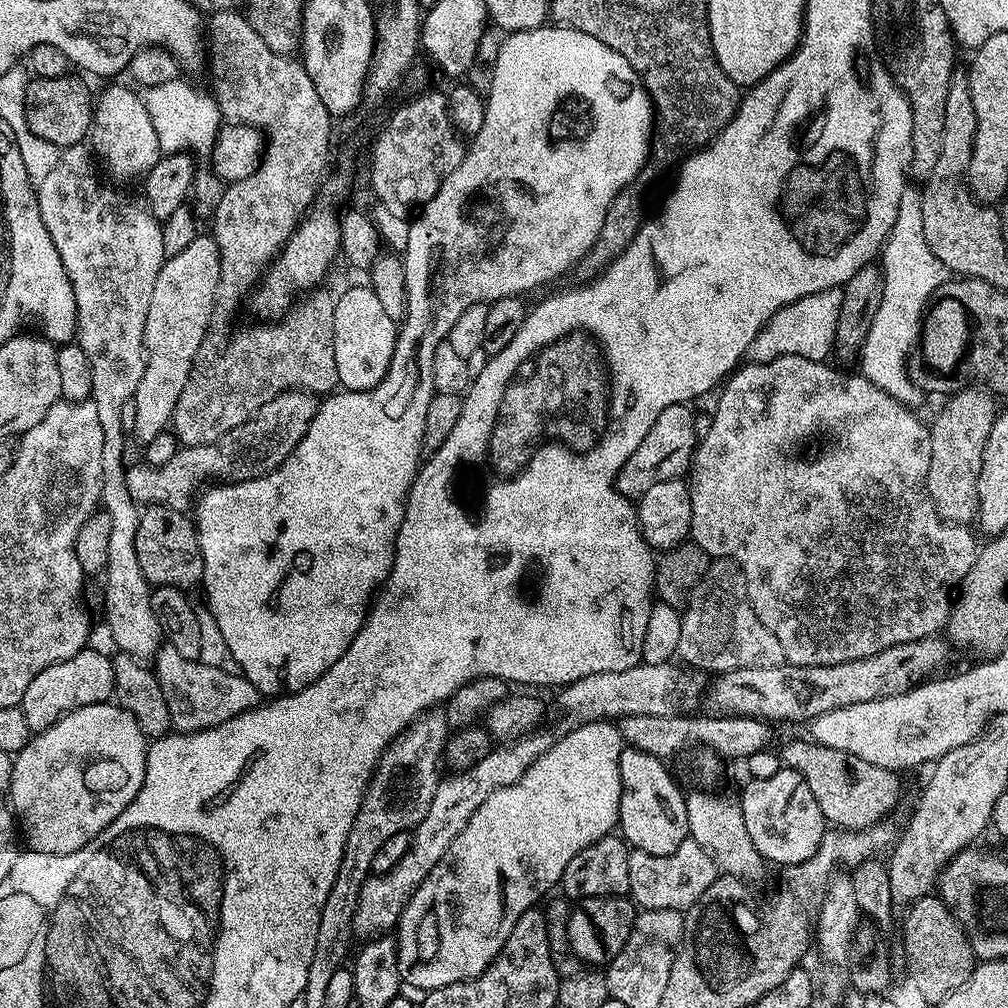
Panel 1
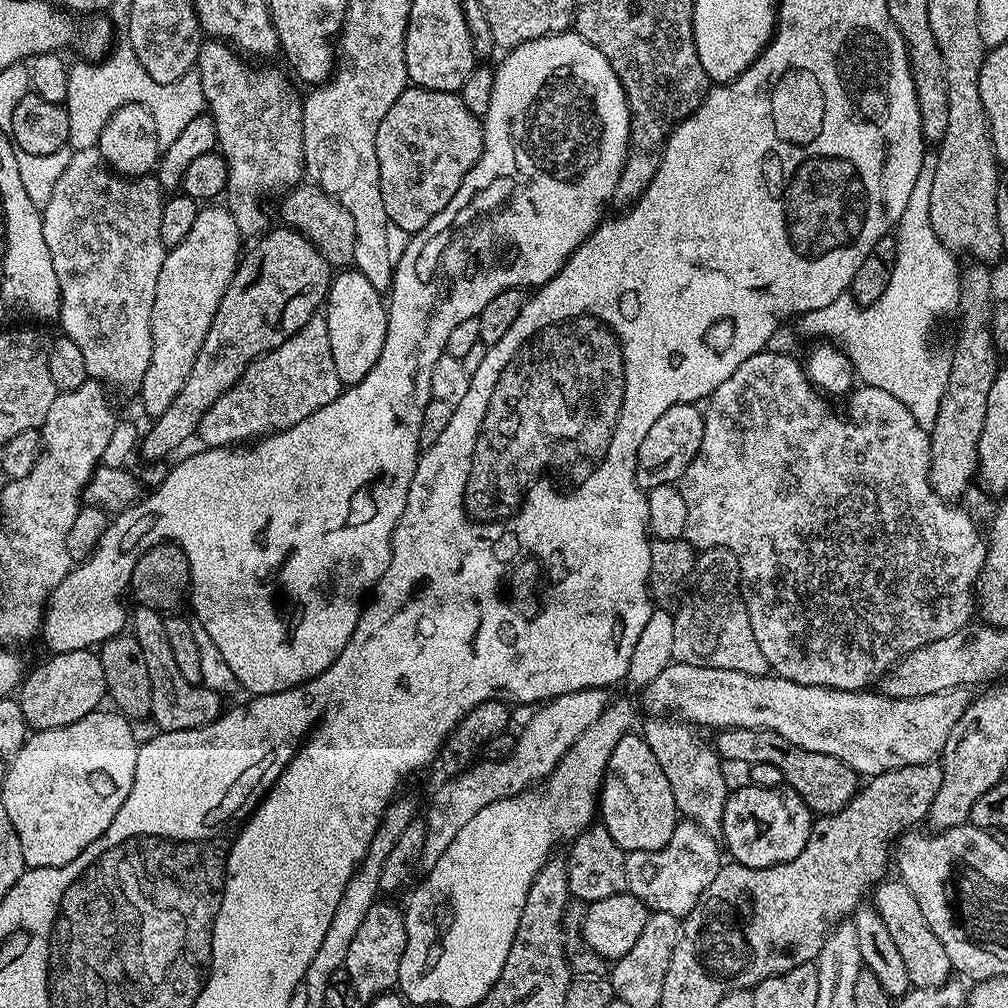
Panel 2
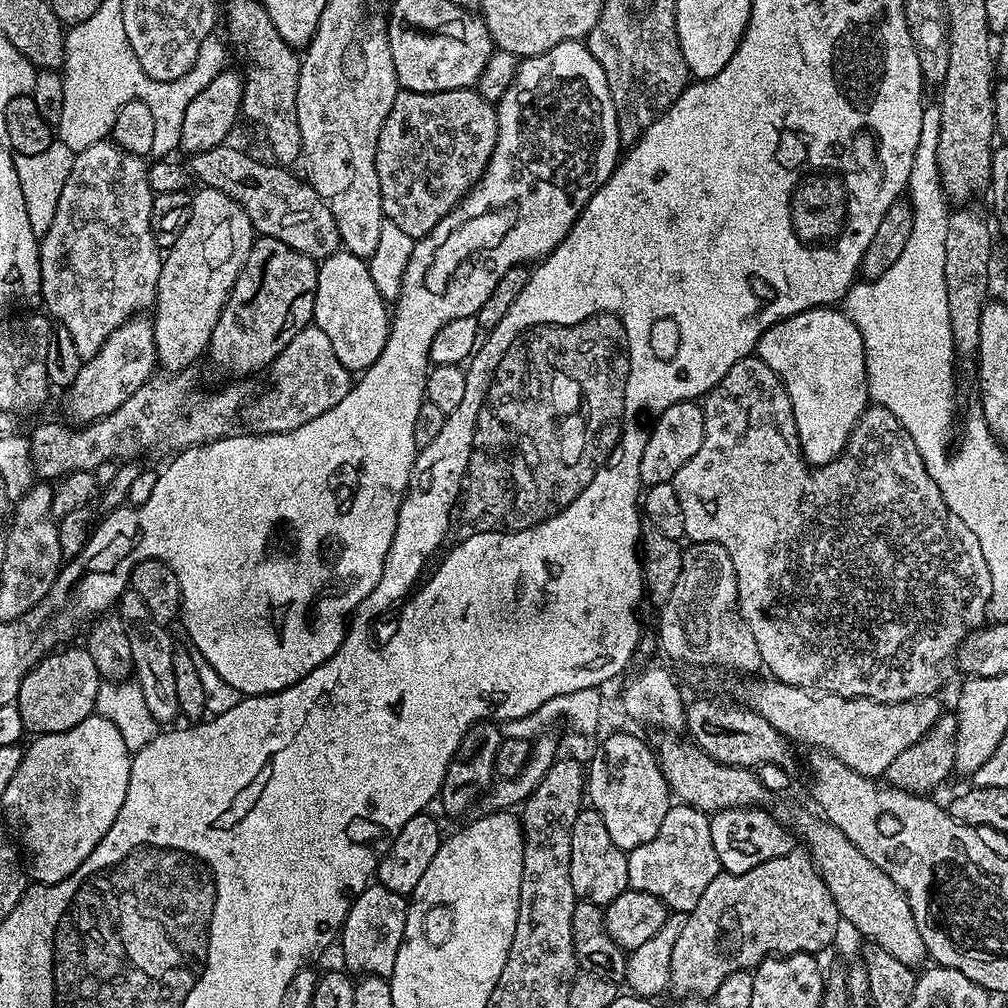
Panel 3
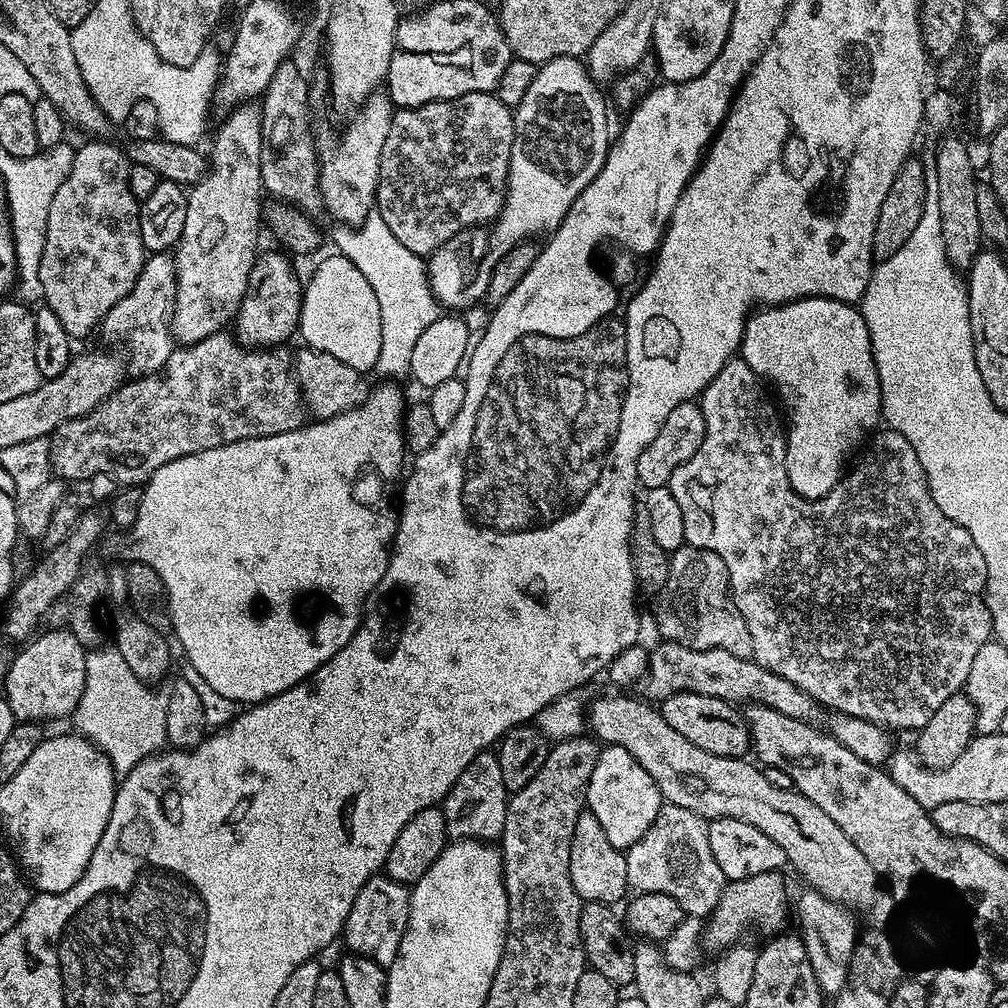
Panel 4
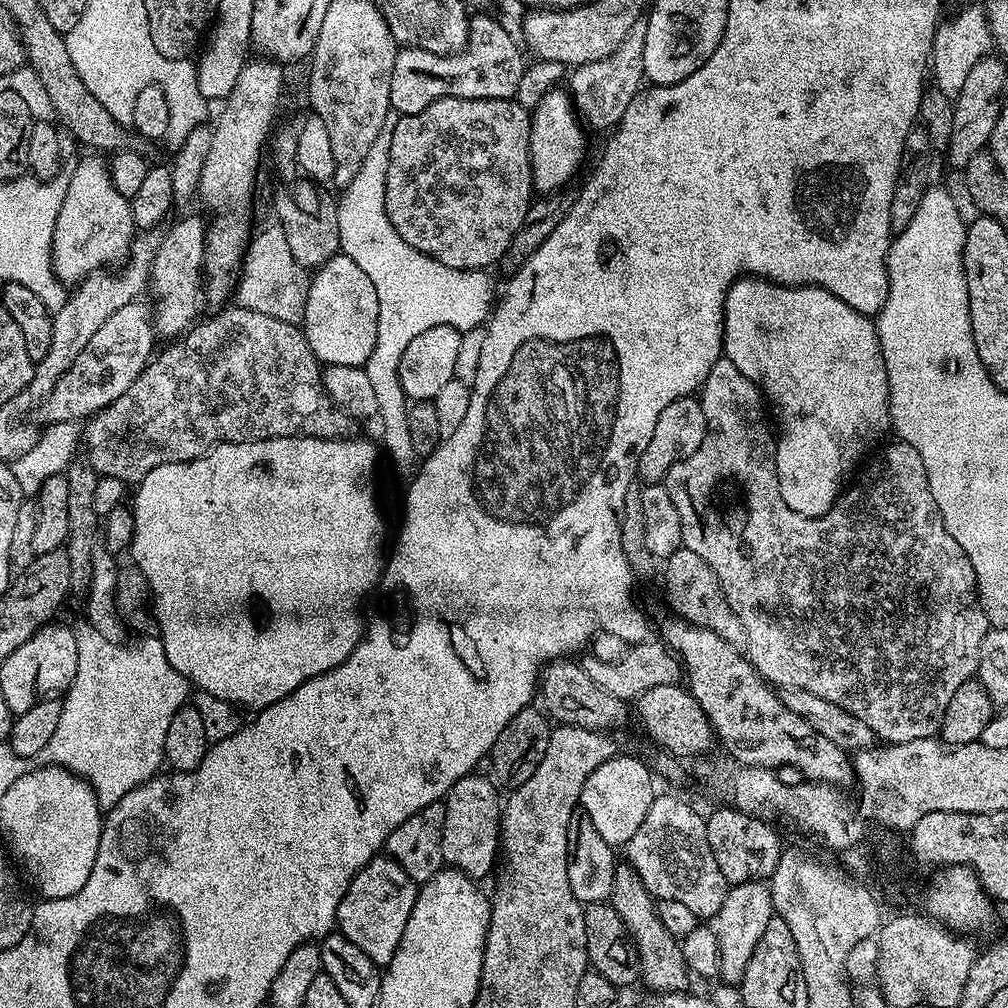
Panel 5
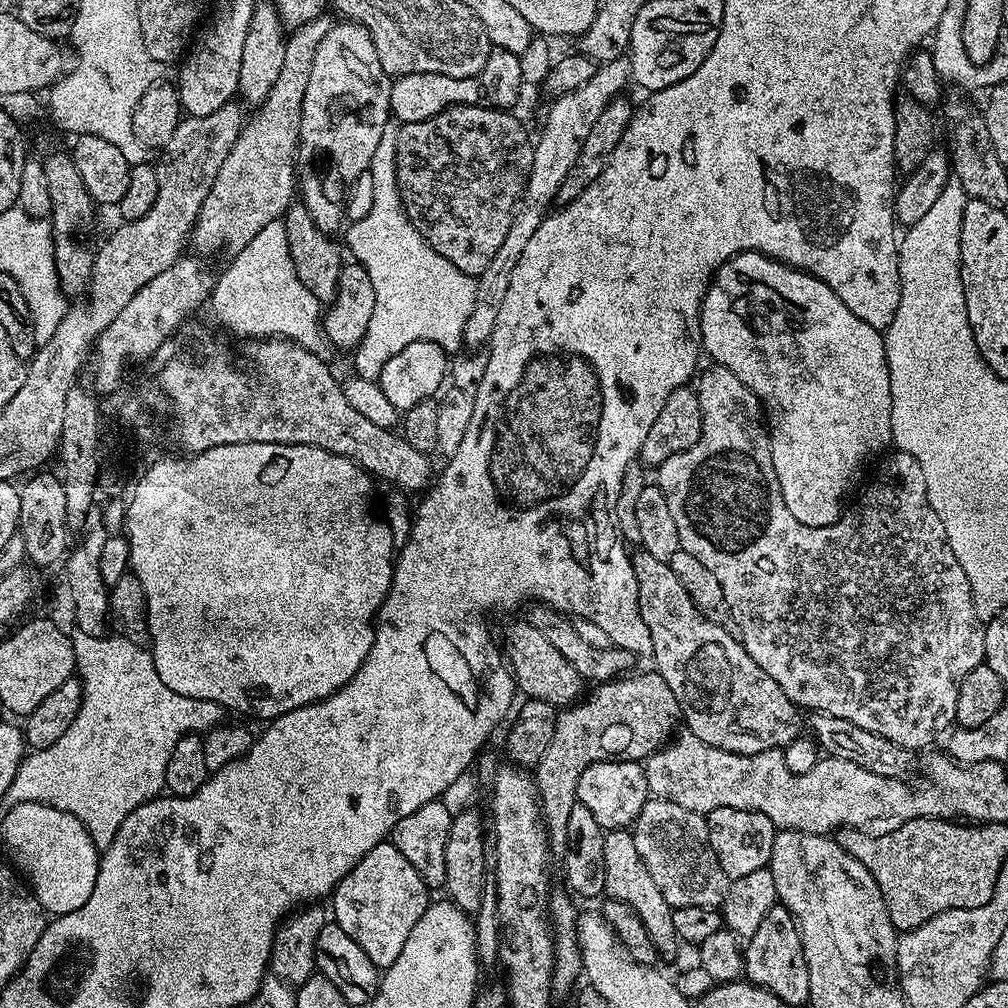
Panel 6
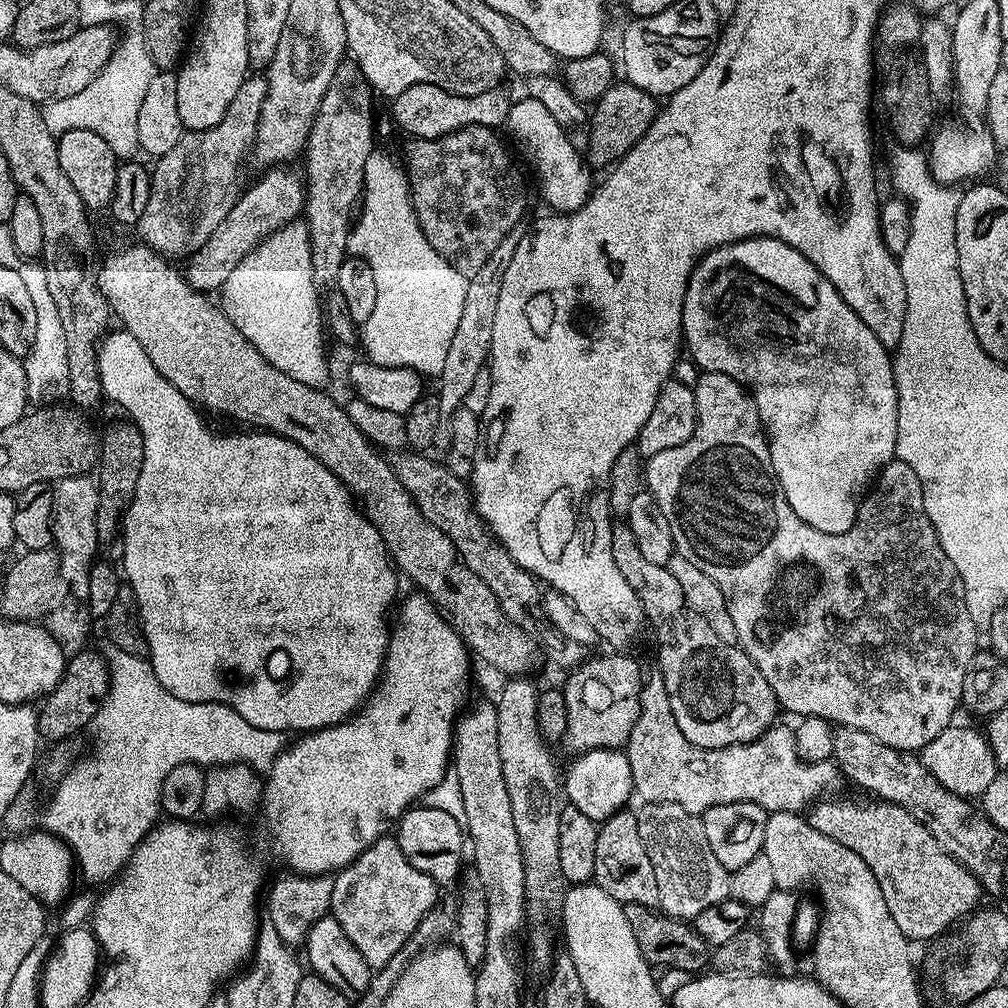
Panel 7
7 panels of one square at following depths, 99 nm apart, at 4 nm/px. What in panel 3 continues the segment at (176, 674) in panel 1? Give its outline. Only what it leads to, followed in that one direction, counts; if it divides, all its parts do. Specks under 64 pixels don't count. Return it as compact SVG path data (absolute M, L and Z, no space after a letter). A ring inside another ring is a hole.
M126 590L118 598L118 615L121 620L131 622L128 624L128 637L134 665L134 680L142 690L142 698L146 702L146 710L156 719L157 725L168 726L172 719L180 716L178 706L178 690L174 690L174 666L172 665L172 649L174 641L168 633L169 629L153 620L146 610L146 602L138 598L138 594Z

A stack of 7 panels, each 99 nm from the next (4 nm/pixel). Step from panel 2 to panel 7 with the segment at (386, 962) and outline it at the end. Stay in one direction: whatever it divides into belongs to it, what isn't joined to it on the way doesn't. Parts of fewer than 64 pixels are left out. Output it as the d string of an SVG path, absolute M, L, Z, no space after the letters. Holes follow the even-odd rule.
M385 834L369 846L359 858L335 873L332 882L330 914L346 930L346 938L358 946L369 968L386 966L414 934L422 918L437 907L438 886L426 874L406 862L406 854L391 835Z

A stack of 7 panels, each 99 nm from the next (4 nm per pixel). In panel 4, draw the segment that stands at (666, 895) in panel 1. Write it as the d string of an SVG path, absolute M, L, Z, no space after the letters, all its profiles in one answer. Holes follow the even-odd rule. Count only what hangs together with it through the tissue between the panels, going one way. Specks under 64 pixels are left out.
M661 803L658 818L654 818L650 830L646 830L646 834L642 834L642 838L638 838L638 842L634 842L634 846L630 846L624 852L629 889L636 894L642 892L670 894L670 898L674 898L674 902L682 906L685 914L706 918L714 910L726 883L722 866L714 862L714 853L710 851L708 826L709 821L703 820L690 810L682 810L682 806Z

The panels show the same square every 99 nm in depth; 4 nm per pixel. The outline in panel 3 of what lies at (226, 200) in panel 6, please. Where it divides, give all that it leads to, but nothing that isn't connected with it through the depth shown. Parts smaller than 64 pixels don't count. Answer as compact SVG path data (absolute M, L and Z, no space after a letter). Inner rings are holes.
M133 318L127 320L98 350L98 354L87 357L78 370L78 378L66 389L64 412L73 425L83 426L114 414L118 406L126 402L157 371L156 347L151 319Z

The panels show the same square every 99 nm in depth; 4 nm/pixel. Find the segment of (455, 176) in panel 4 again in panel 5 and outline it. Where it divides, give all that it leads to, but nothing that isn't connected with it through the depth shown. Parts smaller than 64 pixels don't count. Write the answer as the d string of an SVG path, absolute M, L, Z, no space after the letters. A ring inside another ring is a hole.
M447 96L436 100L426 110L418 114L400 116L394 128L394 136L390 145L389 170L386 171L386 214L398 230L402 242L410 242L414 250L442 262L442 266L461 270L488 270L491 264L499 265L508 252L514 234L522 226L529 208L534 203L534 185L532 182L532 159L530 158L530 134L532 133L532 117L529 109L523 108L515 98L510 100L475 100L474 98L458 98Z

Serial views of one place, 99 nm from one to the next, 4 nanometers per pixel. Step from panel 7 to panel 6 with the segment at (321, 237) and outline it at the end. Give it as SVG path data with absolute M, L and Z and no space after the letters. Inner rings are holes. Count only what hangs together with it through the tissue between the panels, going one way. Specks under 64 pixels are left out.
M340 22L344 24L333 23L329 27L326 38L322 38L322 42L318 42L318 54L314 54L314 66L310 69L310 82L306 85L306 98L302 98L302 122L300 123L300 147L298 156L301 161L312 160L321 152L328 159L328 169L321 178L310 165L301 163L298 168L298 192L302 197L302 203L306 206L306 210L310 210L310 218L314 218L314 226L318 226L318 230L329 234L336 234L340 228L340 223L344 220L344 184L352 184L360 175L362 177L367 173L374 150L377 149L378 142L381 141L382 130L390 119L392 107L390 106L390 90L392 89L392 80L386 74L386 70L382 70L382 62L378 62L378 52L374 50L374 42L370 38L370 34L366 29L355 22Z

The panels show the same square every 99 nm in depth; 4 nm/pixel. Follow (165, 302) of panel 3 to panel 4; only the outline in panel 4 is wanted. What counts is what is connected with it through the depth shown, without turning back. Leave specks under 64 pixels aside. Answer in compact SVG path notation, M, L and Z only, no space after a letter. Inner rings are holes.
M256 102L242 104L240 107L234 109L228 116L223 117L223 119L219 121L219 124L220 129L217 130L216 137L214 137L212 140L212 156L210 152L210 159L207 161L204 177L202 177L198 183L191 185L190 191L188 192L188 201L186 202L186 226L182 226L182 238L174 249L174 255L176 257L176 301L174 302L174 318L172 319L172 339L177 345L180 346L202 342L202 338L210 338L210 334L225 331L225 329L227 329L229 325L235 321L236 315L239 312L239 307L242 306L242 298L246 294L246 286L250 282L250 270L254 266L254 262L256 261L256 257L258 255L258 247L256 248L256 243L258 243L260 240L260 224L262 228L262 208L260 212L260 196L262 197L262 185L260 182L260 155L262 154L262 142L264 141L262 138L262 118L260 117L260 105Z

